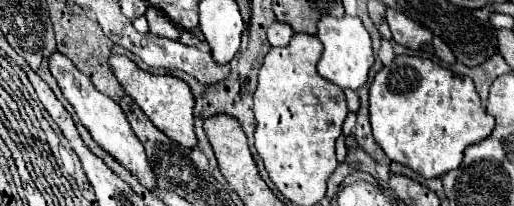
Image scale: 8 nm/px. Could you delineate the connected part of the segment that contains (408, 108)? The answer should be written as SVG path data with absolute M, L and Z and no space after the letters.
M409 54L397 56L391 66L377 72L369 90L369 112L373 138L383 152L423 178L459 168L463 150L485 140L495 126L469 76L459 78L431 60Z

